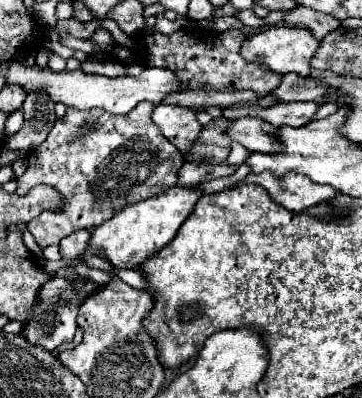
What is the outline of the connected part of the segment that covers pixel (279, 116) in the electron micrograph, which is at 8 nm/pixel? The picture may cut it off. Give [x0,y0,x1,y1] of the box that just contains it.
[223,102,317,128]

